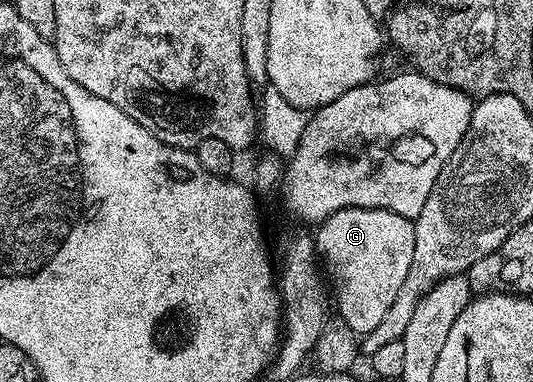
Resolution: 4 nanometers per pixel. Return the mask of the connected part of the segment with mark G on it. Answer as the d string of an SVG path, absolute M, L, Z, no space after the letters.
M352 206L327 216L319 223L316 230L315 253L331 283L336 313L343 320L347 320L347 324L351 324L351 328L358 336L367 335L383 320L387 308L391 308L395 296L399 296L399 288L403 285L407 271L411 269L411 260L415 256L413 222L390 210Z

